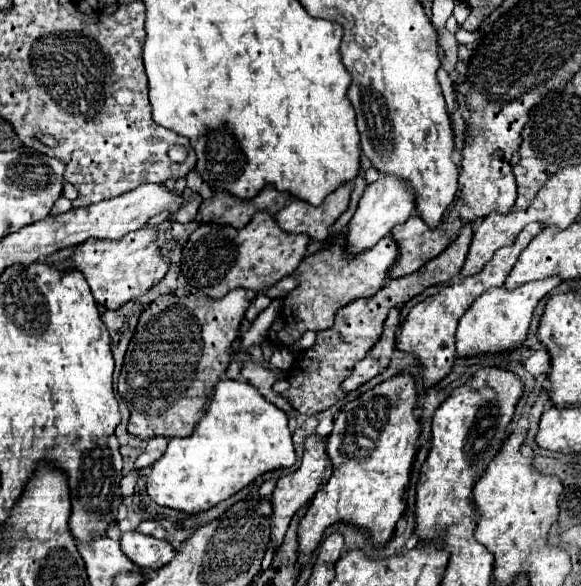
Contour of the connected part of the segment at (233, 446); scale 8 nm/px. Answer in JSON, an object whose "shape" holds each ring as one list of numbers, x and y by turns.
{"shape":[[220,380,210,400,208,412,196,424,194,432,188,438,172,438,168,442,168,450,164,452,164,456,158,462,154,462,154,466,148,470,146,488,150,498,158,506,168,506,184,514,198,514,230,498,232,494,244,490,258,476,272,470,290,468,294,466,294,462,296,462,296,452,292,446,292,434,288,428,286,412,278,410,274,404,262,398,260,392,248,382]]}

